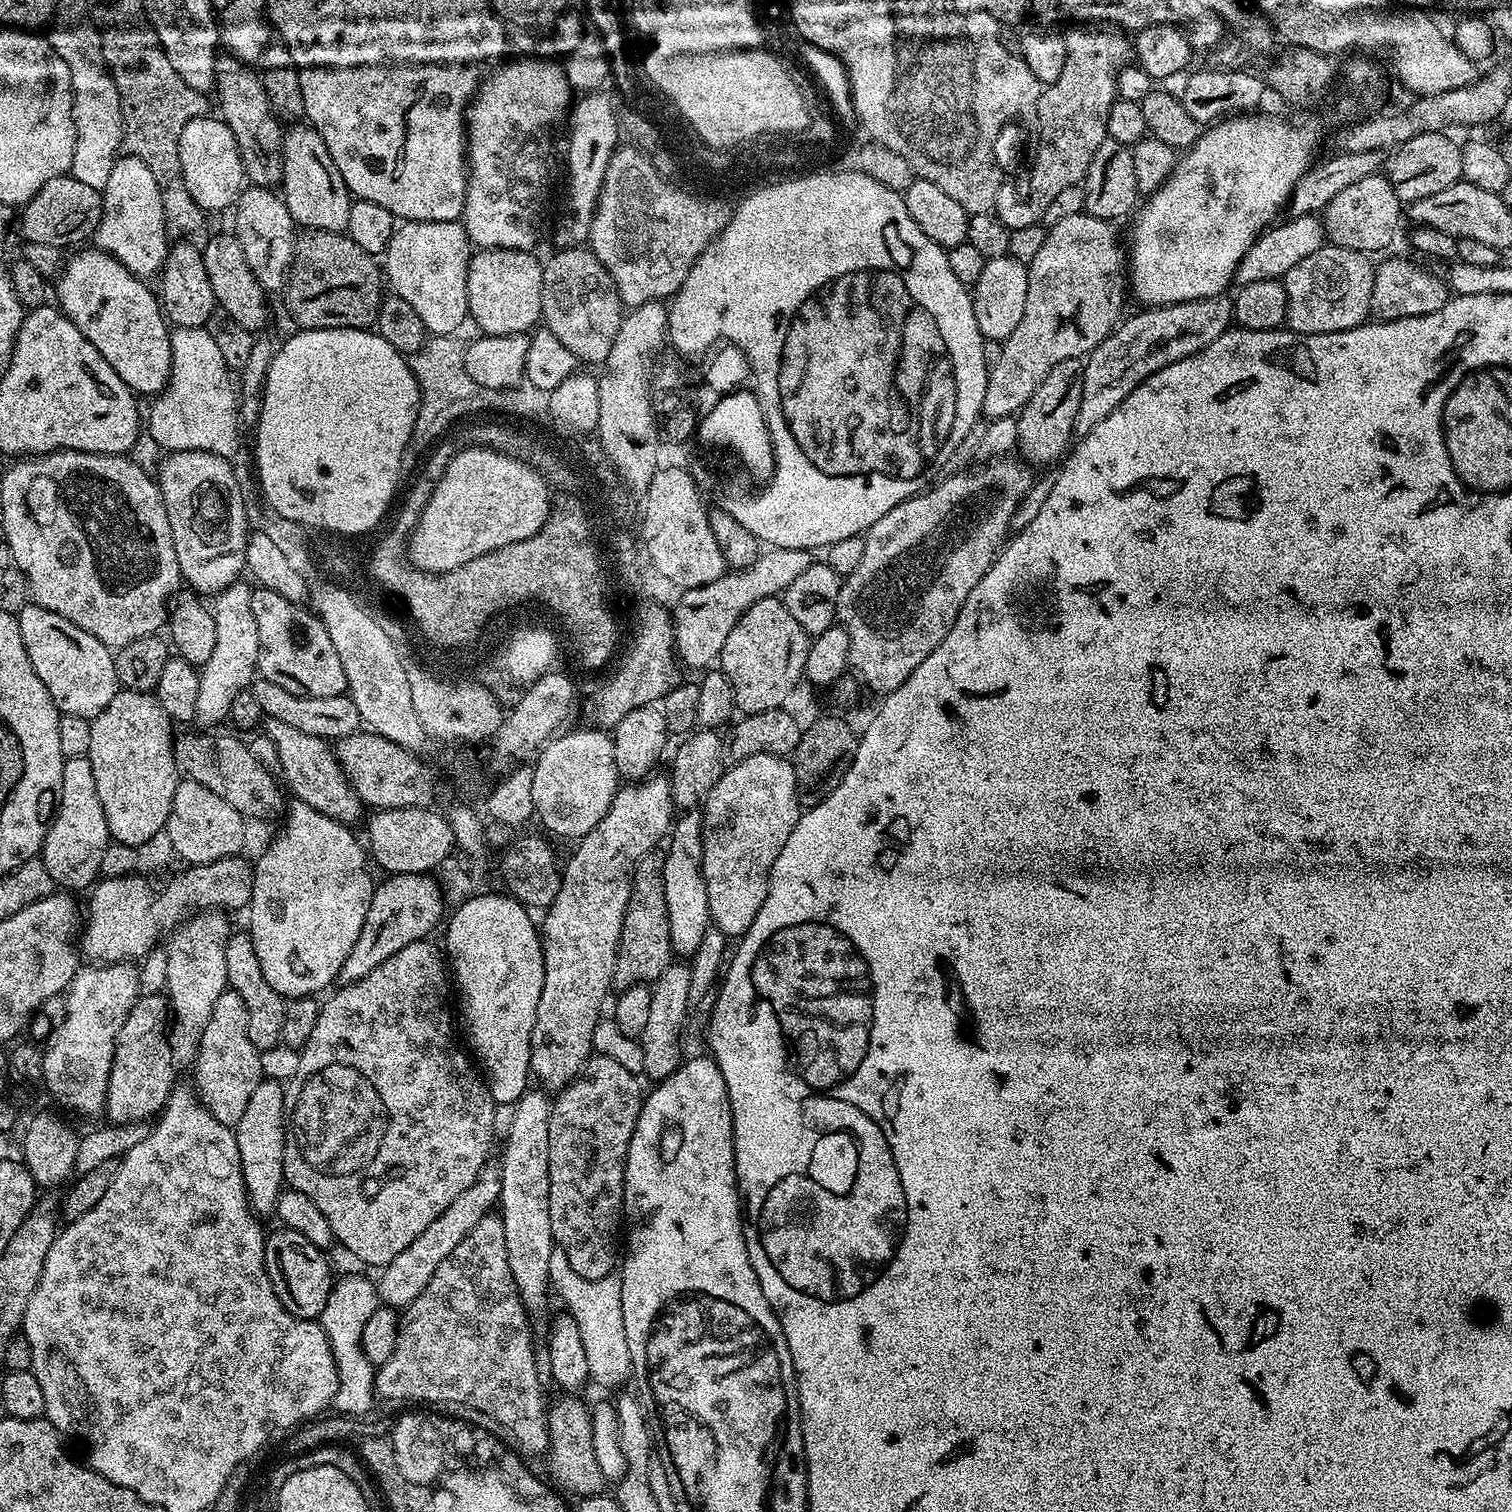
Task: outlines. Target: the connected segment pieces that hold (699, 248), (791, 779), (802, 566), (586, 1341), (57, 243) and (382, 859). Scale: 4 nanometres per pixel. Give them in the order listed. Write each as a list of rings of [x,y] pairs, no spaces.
[[[617,147],[606,166],[606,178],[602,178],[602,190],[598,194],[586,244],[598,262],[602,262],[610,278],[614,278],[621,304],[631,310],[646,302],[664,302],[675,296],[707,244],[711,244],[728,225],[733,209],[720,200],[703,200],[703,195],[691,196],[691,191],[675,188],[672,180],[661,175],[640,148],[629,147]]]
[[[754,754],[742,762],[725,767],[717,784],[702,801],[704,829],[702,830],[702,875],[706,882],[706,898],[710,902],[710,921],[729,938],[739,938],[758,918],[762,902],[766,902],[768,878],[772,867],[790,838],[790,830],[801,814],[796,796],[796,775],[787,759],[770,754]]]
[[[769,547],[745,568],[725,571],[723,576],[706,586],[681,591],[680,601],[674,607],[676,655],[679,663],[683,667],[685,664],[688,668],[699,670],[715,665],[720,659],[722,646],[726,646],[726,638],[730,638],[730,630],[734,630],[742,614],[746,614],[754,602],[762,602],[762,598],[783,594],[790,582],[795,582],[798,574],[810,570],[813,562],[813,553],[807,548]]]
[[[561,1248],[550,1250],[549,1285],[564,1299],[567,1315],[578,1322],[578,1334],[582,1334],[582,1347],[586,1350],[588,1379],[594,1385],[616,1388],[629,1383],[632,1376],[630,1346],[626,1346],[626,1322],[622,1322],[622,1286],[619,1275],[606,1278],[582,1278],[574,1274],[566,1254]]]
[[[71,174],[50,178],[30,202],[18,212],[18,232],[21,241],[29,244],[49,244],[55,248],[67,249],[67,244],[80,244],[84,239],[95,237],[96,228],[104,213],[104,197],[101,189],[78,182]]]
[[[428,806],[377,809],[367,817],[367,820],[369,840],[367,843],[371,857],[389,875],[398,873],[427,875],[439,869],[444,861],[451,857],[451,850],[456,846],[445,815]]]

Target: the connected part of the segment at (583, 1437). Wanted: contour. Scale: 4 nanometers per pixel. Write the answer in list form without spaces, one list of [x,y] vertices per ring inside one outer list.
[[[572,1394],[565,1395],[556,1405],[547,1409],[548,1414],[548,1451],[546,1459],[552,1467],[552,1476],[564,1488],[580,1492],[581,1497],[590,1496],[601,1491],[600,1464],[596,1461],[596,1452],[584,1448],[592,1440],[592,1420],[584,1416],[588,1408]]]

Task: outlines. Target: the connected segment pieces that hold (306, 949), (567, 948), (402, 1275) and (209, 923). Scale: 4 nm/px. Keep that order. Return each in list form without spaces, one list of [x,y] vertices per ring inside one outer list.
[[[297,799],[287,805],[287,816],[288,828],[282,829],[269,842],[260,861],[255,861],[252,902],[246,909],[247,927],[266,982],[285,998],[316,996],[331,980],[339,977],[342,962],[346,962],[354,942],[358,942],[362,922],[366,922],[366,910],[370,910],[374,879],[368,873],[370,860],[365,845],[356,841],[349,825],[340,824]]]
[[[652,774],[647,778],[637,779],[635,782],[628,782],[628,785],[621,787],[616,793],[614,802],[610,806],[610,810],[606,814],[606,818],[602,818],[602,822],[598,822],[598,826],[594,826],[594,830],[587,832],[585,836],[579,837],[576,849],[572,852],[568,864],[563,865],[562,875],[560,878],[560,889],[558,890],[558,898],[554,898],[554,902],[543,913],[544,924],[542,920],[542,943],[544,946],[544,981],[542,982],[542,998],[538,998],[538,1010],[534,1018],[534,1030],[532,1031],[532,1045],[530,1046],[530,1066],[532,1067],[531,1075],[541,1080],[543,1087],[550,1090],[559,1090],[565,1088],[575,1076],[584,1068],[584,1064],[588,1061],[588,1057],[593,1055],[592,1039],[594,1038],[594,1026],[602,1019],[600,1012],[600,1003],[607,998],[608,992],[613,991],[612,979],[614,978],[614,962],[618,954],[618,942],[622,934],[622,926],[626,918],[626,910],[630,902],[630,894],[632,893],[632,873],[636,871],[637,864],[640,859],[649,855],[653,851],[652,848],[660,839],[663,841],[669,835],[670,829],[674,823],[674,805],[671,798],[671,782],[667,775]]]
[[[484,1167],[474,1184],[468,1190],[462,1190],[462,1194],[458,1194],[458,1198],[454,1198],[454,1202],[450,1202],[450,1206],[446,1206],[446,1210],[438,1214],[438,1218],[434,1218],[434,1222],[430,1222],[430,1226],[426,1226],[426,1230],[422,1230],[422,1234],[402,1250],[402,1254],[398,1254],[398,1258],[383,1265],[381,1272],[384,1273],[380,1280],[375,1281],[381,1305],[403,1310],[418,1298],[418,1294],[422,1294],[422,1290],[426,1290],[426,1282],[434,1278],[434,1270],[438,1270],[446,1254],[450,1254],[450,1250],[454,1250],[454,1246],[458,1246],[458,1242],[462,1242],[462,1238],[466,1238],[466,1234],[470,1234],[470,1230],[474,1230],[474,1226],[478,1226],[478,1222],[497,1207],[500,1182],[501,1173],[495,1167]]]
[[[200,910],[189,915],[184,923],[167,937],[168,957],[164,960],[164,976],[168,979],[166,995],[170,1005],[170,1035],[172,1059],[177,1065],[195,1065],[200,1052],[202,1034],[214,1002],[228,988],[226,974],[226,942],[230,935],[228,920],[223,911]]]

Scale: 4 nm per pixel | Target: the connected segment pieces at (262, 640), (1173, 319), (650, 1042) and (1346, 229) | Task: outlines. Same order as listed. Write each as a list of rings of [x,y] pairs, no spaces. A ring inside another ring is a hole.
[[[252,588],[250,610],[258,622],[258,672],[263,679],[290,690],[290,694],[310,698],[345,695],[348,682],[341,659],[327,634],[327,626],[304,604],[295,604],[274,590]]]
[[[1228,296],[1146,308],[1117,325],[1085,359],[1082,400],[1073,435],[1080,439],[1116,409],[1131,390],[1150,374],[1200,352],[1233,323],[1233,299]]]
[[[673,962],[658,974],[656,980],[651,981],[650,1014],[646,1021],[646,1030],[642,1030],[639,1042],[642,1046],[643,1075],[649,1076],[652,1082],[665,1080],[674,1070],[678,1070],[682,1063],[680,1056],[680,1027],[688,1018],[690,1001],[691,967],[684,962]]]
[[[1387,175],[1362,178],[1354,182],[1354,186],[1346,186],[1346,190],[1334,194],[1324,207],[1322,223],[1325,237],[1338,248],[1365,254],[1380,252],[1391,246],[1400,228],[1400,209],[1402,203]]]

